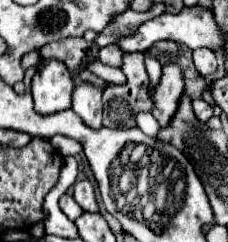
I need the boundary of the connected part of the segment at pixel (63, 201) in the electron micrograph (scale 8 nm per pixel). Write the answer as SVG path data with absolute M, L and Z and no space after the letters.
M71 193L61 195L61 199L59 199L59 207L61 207L61 211L63 211L71 221L75 221L75 219L83 213L83 209L77 205L77 201L73 199Z

